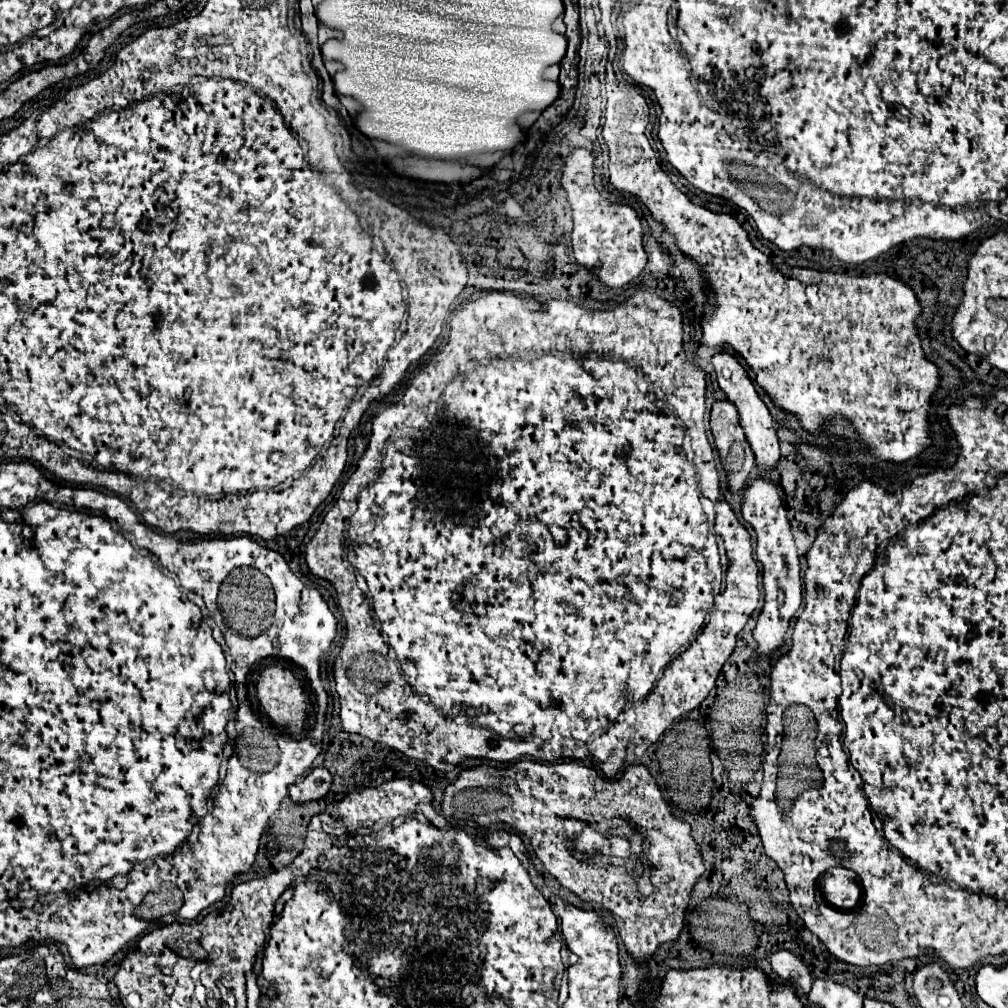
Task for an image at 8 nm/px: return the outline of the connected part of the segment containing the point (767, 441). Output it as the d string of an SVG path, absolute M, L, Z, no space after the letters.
M718 354L712 358L716 376L718 376L718 384L724 390L724 394L728 396L728 400L738 408L740 412L740 424L746 432L746 440L756 456L756 466L758 470L774 470L776 464L780 462L780 446L778 446L778 436L776 436L776 428L774 428L774 420L766 408L766 404L762 402L760 394L756 392L752 380L748 378L748 372L742 368L742 364L732 356L732 354Z

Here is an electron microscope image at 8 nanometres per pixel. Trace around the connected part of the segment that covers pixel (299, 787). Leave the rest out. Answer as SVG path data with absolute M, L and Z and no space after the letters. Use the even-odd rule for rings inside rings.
M314 768L306 778L290 786L290 800L294 804L306 804L312 800L320 800L330 790L332 776L326 768Z

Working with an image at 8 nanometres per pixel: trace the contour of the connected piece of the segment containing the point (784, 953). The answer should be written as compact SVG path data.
M780 950L780 952L772 954L772 958L770 958L770 966L772 966L772 972L774 972L776 976L794 982L804 994L810 992L812 976L810 976L808 968L802 964L802 960L796 958L792 952L788 952L788 950Z

